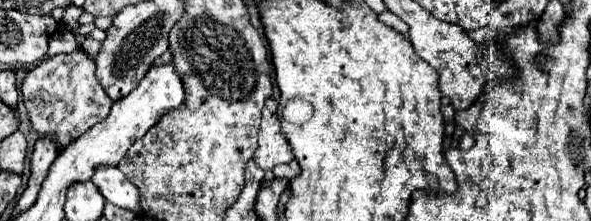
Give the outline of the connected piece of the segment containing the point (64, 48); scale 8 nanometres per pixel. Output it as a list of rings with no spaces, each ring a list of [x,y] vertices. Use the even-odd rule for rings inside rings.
[[[57,31],[54,34],[49,42],[48,54],[50,57],[61,53],[71,53],[71,51],[74,51],[78,47],[75,35],[70,31]],[[54,34],[58,34],[59,36],[56,38]]]

